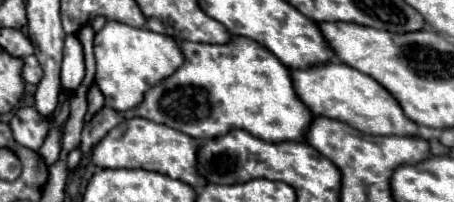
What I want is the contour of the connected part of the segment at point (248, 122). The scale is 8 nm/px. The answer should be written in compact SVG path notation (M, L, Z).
M234 36L226 44L178 40L178 46L184 54L184 64L172 76L152 86L138 106L126 112L104 106L94 114L94 118L82 130L84 152L90 152L90 146L96 146L106 132L118 126L118 122L134 116L180 130L194 140L208 140L236 128L246 130L266 142L304 138L312 114L298 100L292 88L290 70L282 66L278 58L270 54L270 50L244 36Z

